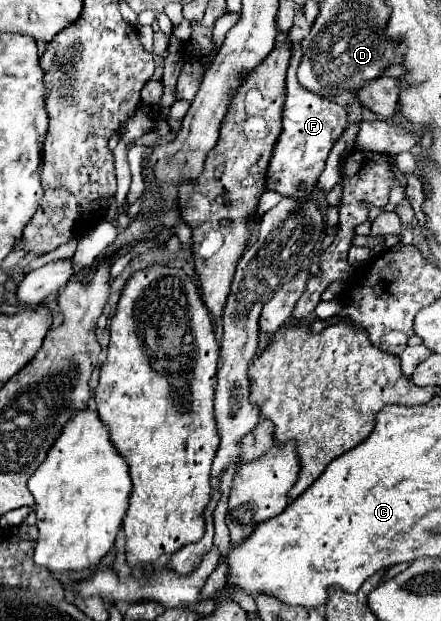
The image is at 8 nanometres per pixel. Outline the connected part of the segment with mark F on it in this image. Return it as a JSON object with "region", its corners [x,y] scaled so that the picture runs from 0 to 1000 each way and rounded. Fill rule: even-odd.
{"region":[[[660,66],[660,101],[651,111],[651,159],[642,169],[642,214],[624,233],[610,272],[605,272],[605,304],[624,304],[637,314],[692,314],[710,304],[719,285],[728,282],[741,250],[760,227],[787,205],[782,172],[701,150],[673,130],[678,108],[678,66]],[[678,295],[692,295],[692,308],[678,304]]]}

